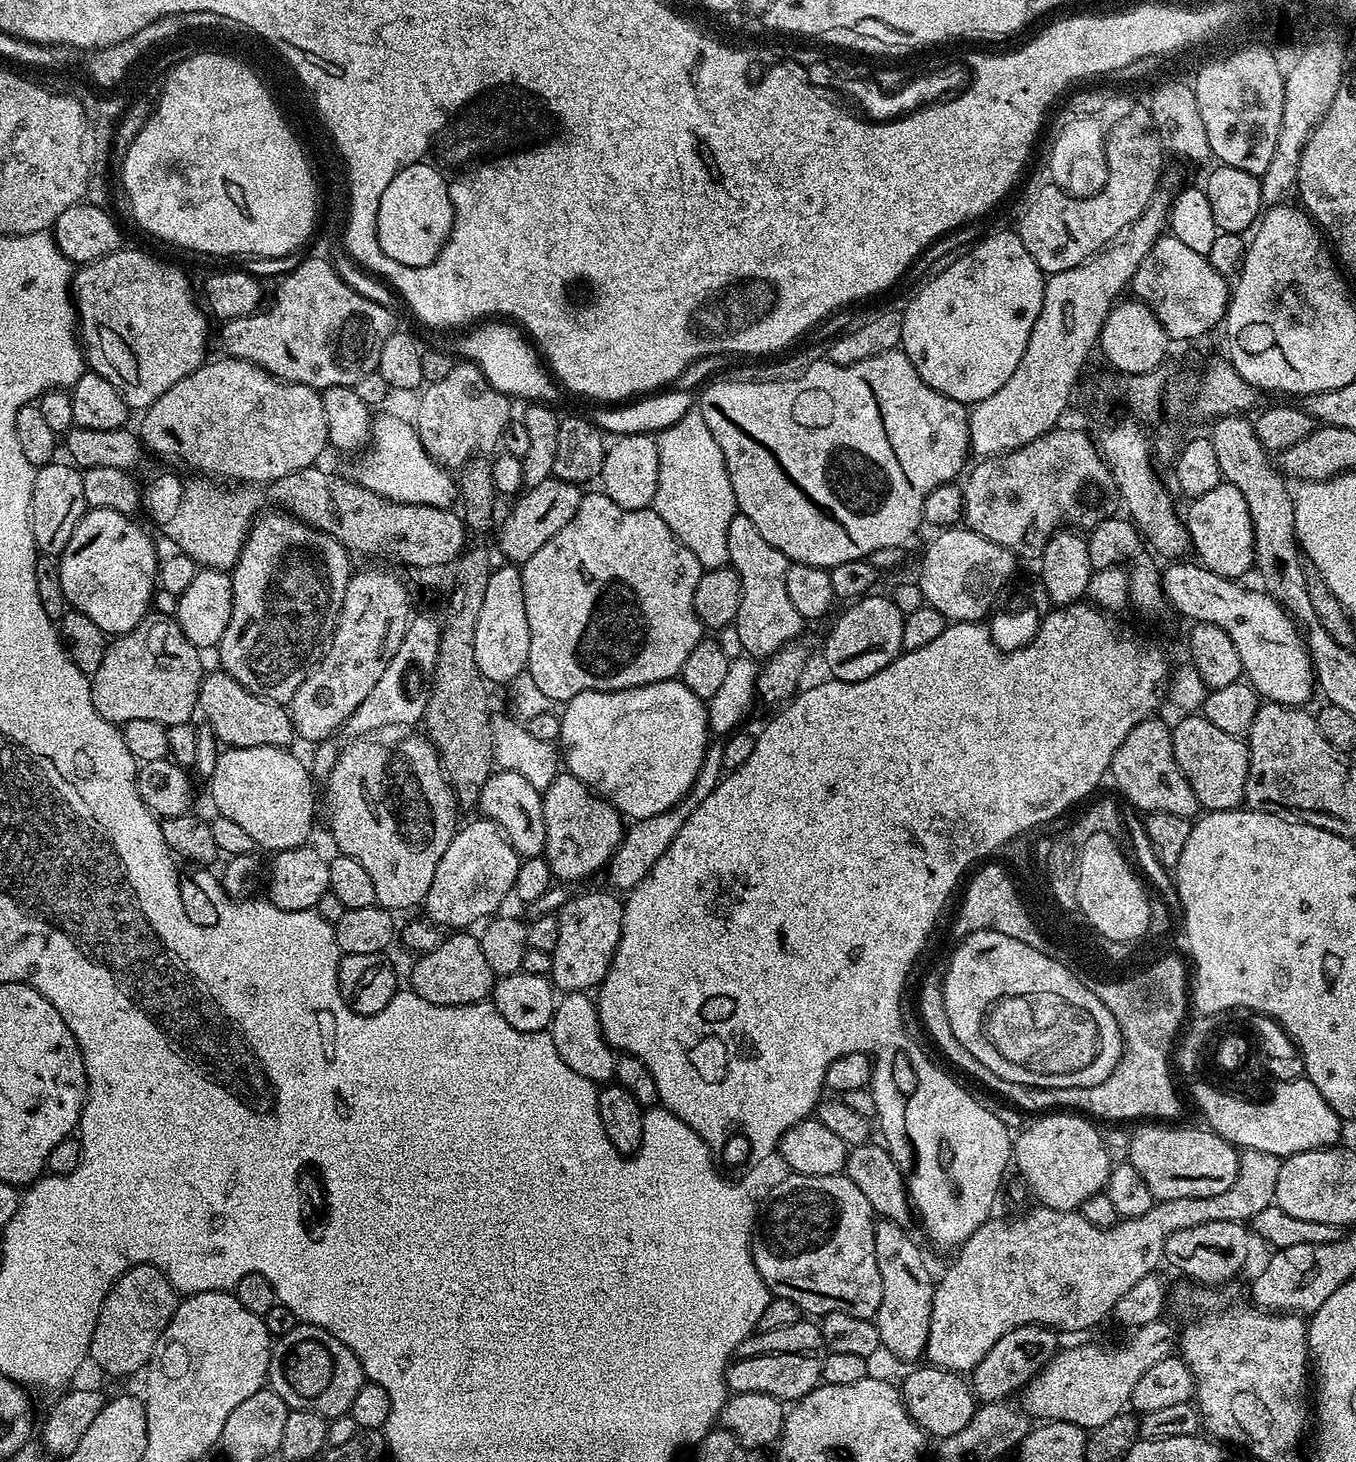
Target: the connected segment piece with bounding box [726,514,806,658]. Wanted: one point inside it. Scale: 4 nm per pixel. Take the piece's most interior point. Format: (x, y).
(766, 621)

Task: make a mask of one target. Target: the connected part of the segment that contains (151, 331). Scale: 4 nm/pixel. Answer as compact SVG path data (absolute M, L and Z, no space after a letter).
M122 246L116 252L77 267L72 277L72 299L78 321L78 339L87 367L102 374L122 394L129 409L147 410L170 386L206 363L210 316L192 293L188 276L176 264L167 264L140 248Z

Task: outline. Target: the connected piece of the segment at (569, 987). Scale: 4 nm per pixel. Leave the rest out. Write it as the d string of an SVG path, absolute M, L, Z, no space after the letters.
M615 891L584 892L581 896L573 895L563 904L556 916L558 922L558 946L554 946L552 953L552 970L550 980L561 993L583 992L595 989L606 978L608 968L620 944L622 934L622 914L624 913L624 900Z

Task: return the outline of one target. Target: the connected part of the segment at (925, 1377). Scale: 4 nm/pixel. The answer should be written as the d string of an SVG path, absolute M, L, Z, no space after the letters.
M935 1366L923 1367L914 1369L902 1383L904 1407L914 1418L916 1425L923 1428L929 1437L943 1438L958 1434L958 1430L964 1429L966 1422L974 1418L978 1407L971 1383L961 1373L948 1372Z

